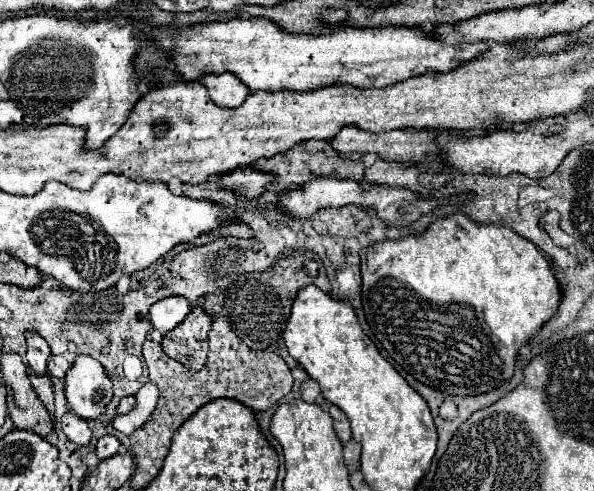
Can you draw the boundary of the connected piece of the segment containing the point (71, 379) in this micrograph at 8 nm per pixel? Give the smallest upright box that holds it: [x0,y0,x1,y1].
[64,355,112,421]

